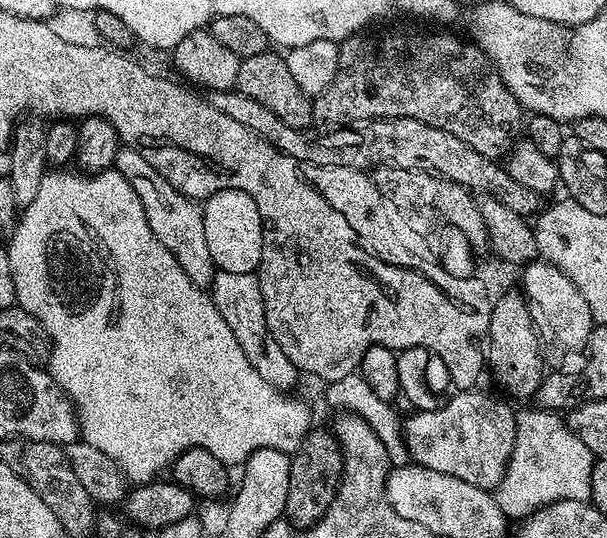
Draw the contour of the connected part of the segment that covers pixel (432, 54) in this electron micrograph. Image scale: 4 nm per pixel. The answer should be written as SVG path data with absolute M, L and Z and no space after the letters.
M439 27L428 29L431 30L424 37L414 37L411 33L405 34L404 37L367 37L368 35L348 37L339 46L339 70L333 79L333 83L329 83L329 87L322 95L314 98L314 120L316 122L324 121L327 124L324 126L327 127L350 127L356 123L374 121L385 117L421 119L421 123L429 123L429 127L441 127L441 131L449 131L449 135L457 135L457 139L462 139L464 143L469 143L469 147L473 147L473 151L481 151L481 155L496 159L502 158L514 146L517 138L520 136L521 126L525 121L525 110L523 106L520 105L519 100L509 91L509 87L505 87L505 83L493 63L479 50L478 45L474 41L470 39L464 39L462 41L457 34L447 33L451 31L444 31Z

